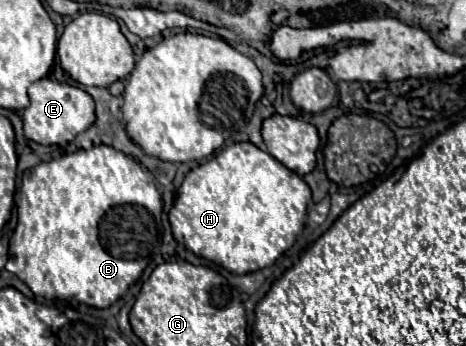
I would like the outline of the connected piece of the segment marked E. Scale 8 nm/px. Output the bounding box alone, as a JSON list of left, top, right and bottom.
[22,79,96,145]

